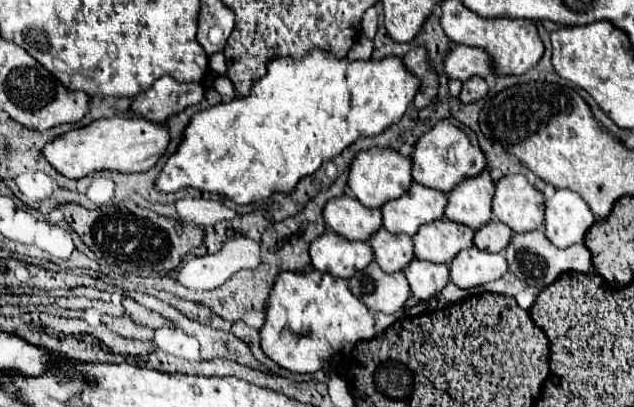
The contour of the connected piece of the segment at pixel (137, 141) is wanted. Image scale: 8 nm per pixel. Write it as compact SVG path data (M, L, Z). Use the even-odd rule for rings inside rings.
M114 115L108 119L98 119L86 127L68 131L44 147L44 155L48 163L68 179L82 179L96 171L148 171L158 159L166 153L170 143L170 131L164 123L152 123L144 117L126 117Z

